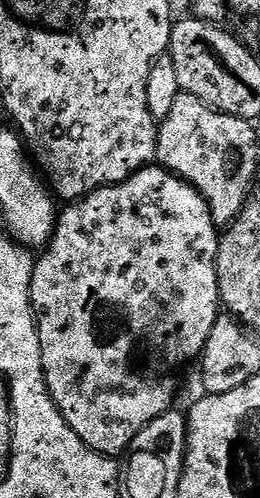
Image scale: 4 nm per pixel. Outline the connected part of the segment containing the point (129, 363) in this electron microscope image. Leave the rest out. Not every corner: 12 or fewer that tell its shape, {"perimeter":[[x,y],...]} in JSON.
{"perimeter":[[158,164],[71,201],[30,285],[51,400],[122,456],[201,359],[220,234]]}

